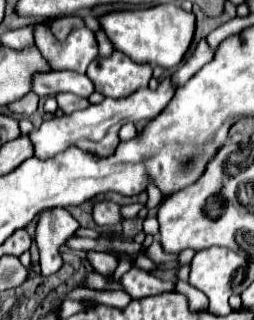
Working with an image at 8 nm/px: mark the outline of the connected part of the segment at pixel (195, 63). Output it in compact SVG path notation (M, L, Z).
M201 38L201 40L197 42L197 46L195 46L195 52L183 62L181 68L177 68L177 70L173 72L177 86L185 84L201 66L205 66L209 60L213 60L213 54L215 54L213 48L207 44L205 38Z

